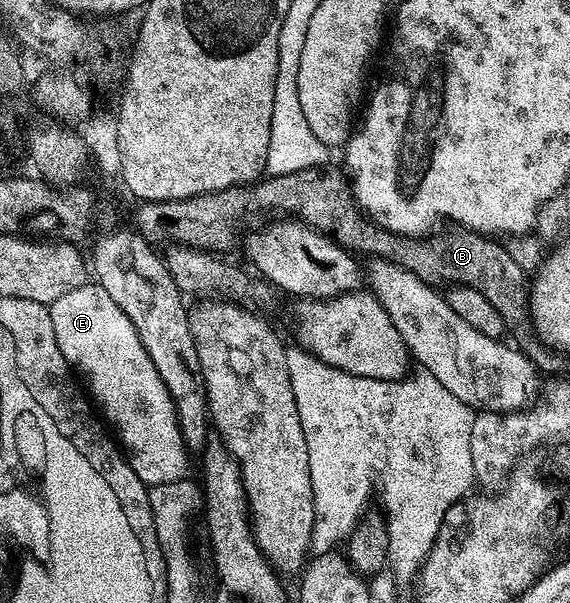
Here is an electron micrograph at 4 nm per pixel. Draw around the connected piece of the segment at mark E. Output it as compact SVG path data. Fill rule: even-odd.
M83 282L49 304L52 333L56 335L62 359L82 374L93 406L98 406L110 422L109 430L116 436L142 485L149 489L156 485L181 484L186 475L188 448L178 429L174 402L164 381L160 381L160 373L156 373L156 365L152 365L138 342L132 321L120 313L120 305L97 282L89 282Z

